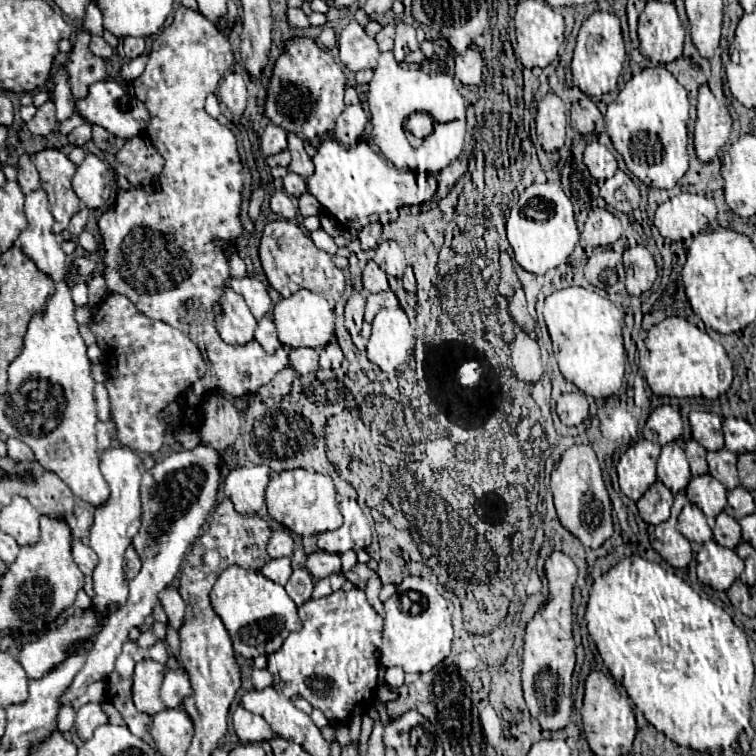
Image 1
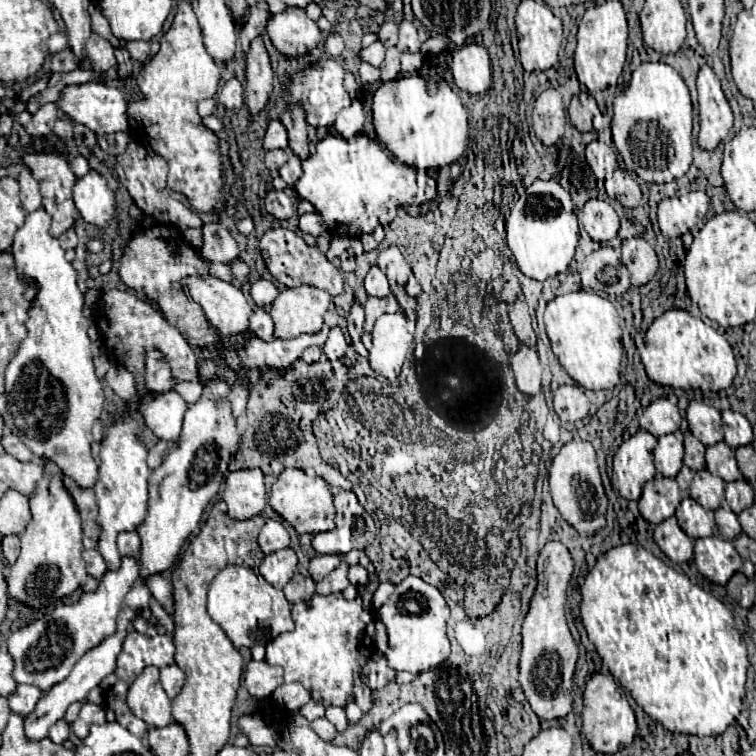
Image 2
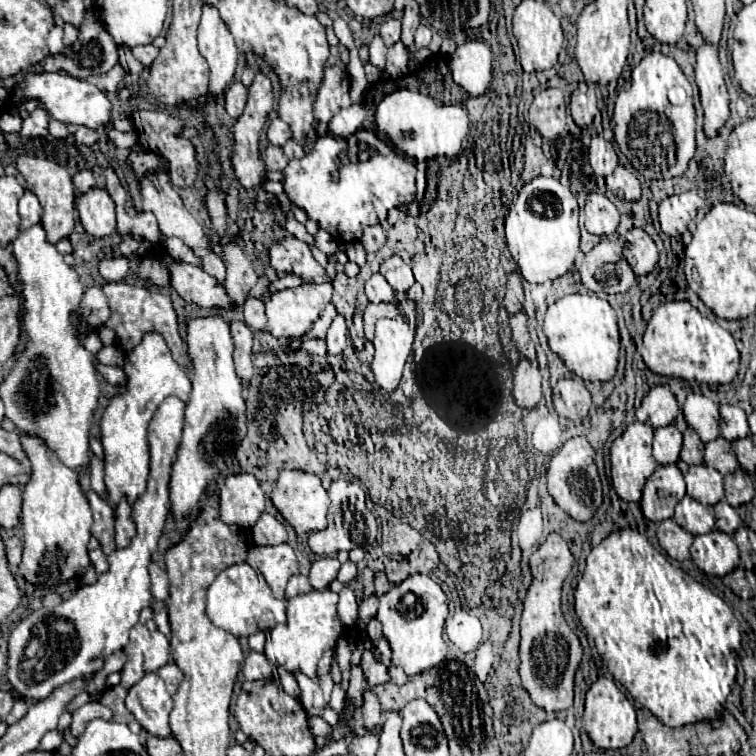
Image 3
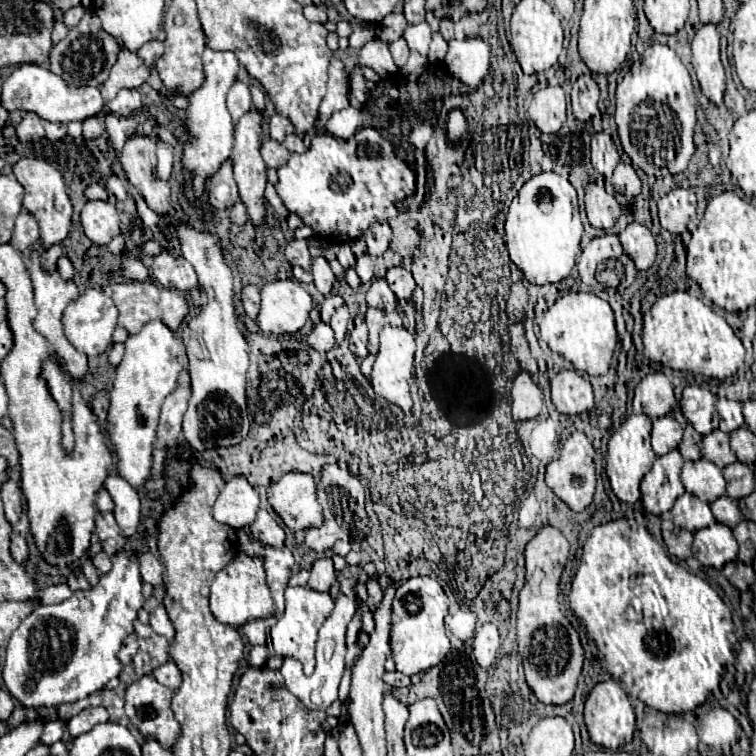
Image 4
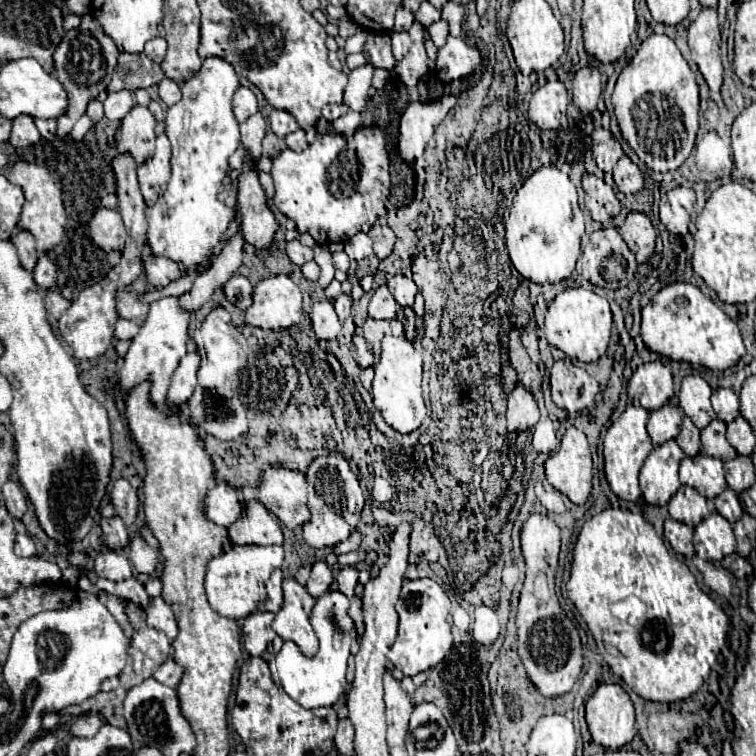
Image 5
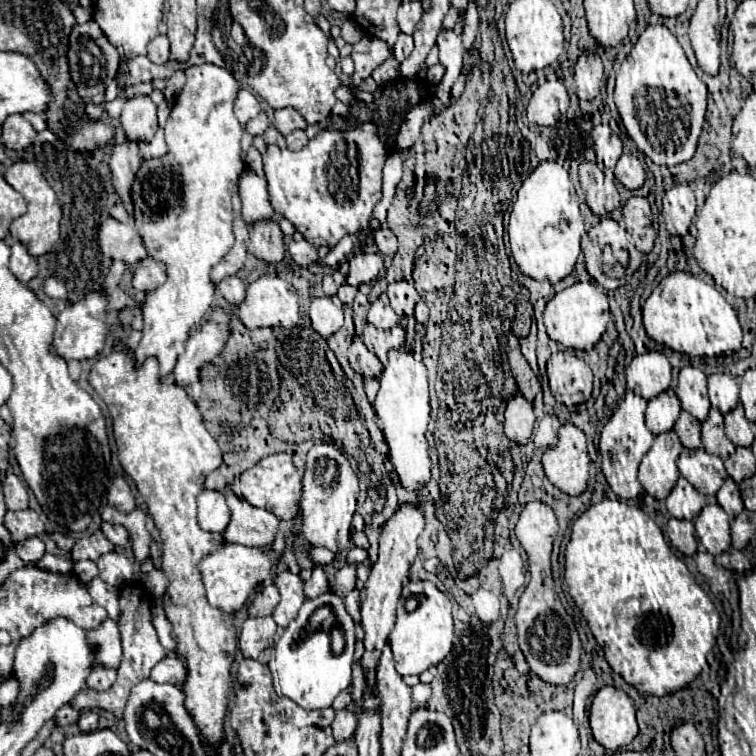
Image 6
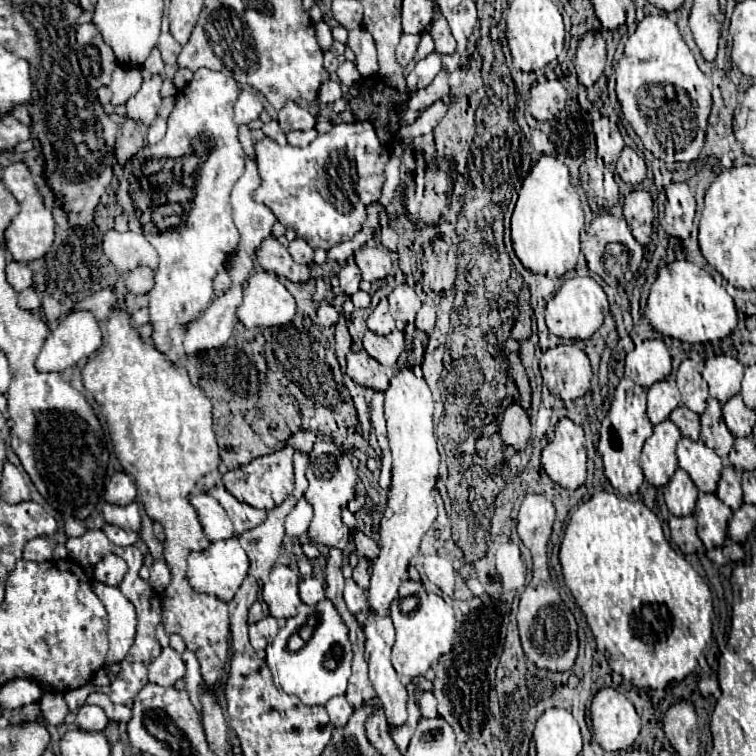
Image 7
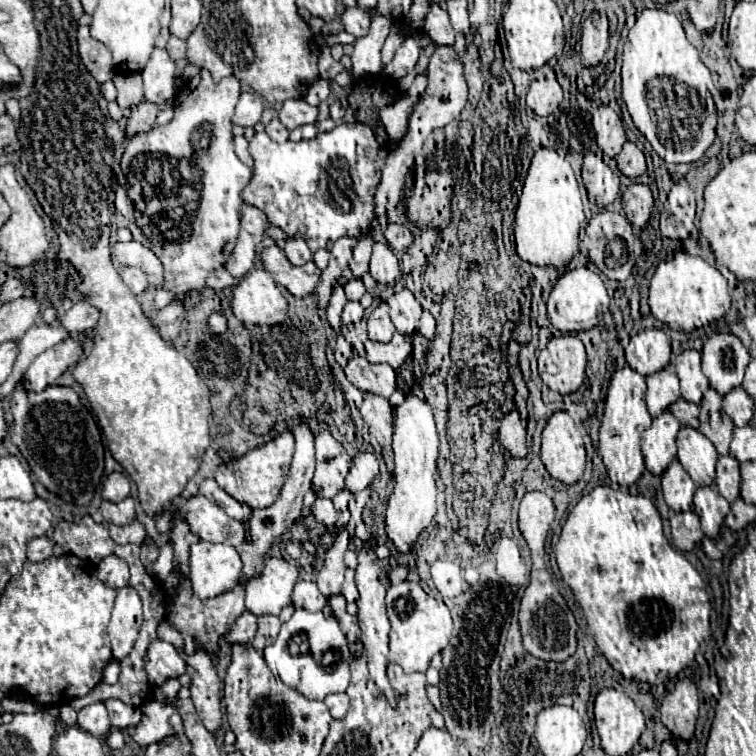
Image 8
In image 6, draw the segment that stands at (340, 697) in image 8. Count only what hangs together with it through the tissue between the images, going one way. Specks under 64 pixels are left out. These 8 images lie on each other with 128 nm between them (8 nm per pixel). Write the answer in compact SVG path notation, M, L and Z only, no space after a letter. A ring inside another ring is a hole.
M348 708L338 710L338 712L336 712L336 718L334 718L334 722L332 722L334 738L336 738L336 740L346 740L346 738L350 738L350 736L354 734L356 726L358 726L358 720L356 720L356 716L354 716Z

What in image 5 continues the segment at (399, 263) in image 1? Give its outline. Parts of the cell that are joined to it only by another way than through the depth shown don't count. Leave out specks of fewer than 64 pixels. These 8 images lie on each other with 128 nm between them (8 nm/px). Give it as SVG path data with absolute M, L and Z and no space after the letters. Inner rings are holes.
M402 274L394 276L388 280L388 290L392 292L392 296L396 298L396 302L400 306L412 306L414 304L414 296L416 296L416 284L412 278L406 278Z

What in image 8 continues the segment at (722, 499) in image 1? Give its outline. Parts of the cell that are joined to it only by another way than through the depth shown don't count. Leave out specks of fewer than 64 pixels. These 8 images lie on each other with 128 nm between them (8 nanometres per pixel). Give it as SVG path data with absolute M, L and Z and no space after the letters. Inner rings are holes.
M690 426L680 428L676 444L678 444L678 460L690 474L694 484L710 486L714 482L714 466L718 456L714 444L696 428Z

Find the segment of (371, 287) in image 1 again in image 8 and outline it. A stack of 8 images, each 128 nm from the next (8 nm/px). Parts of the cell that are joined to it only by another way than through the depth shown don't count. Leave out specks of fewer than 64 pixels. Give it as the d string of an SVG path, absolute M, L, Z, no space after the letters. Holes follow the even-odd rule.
M382 302L368 318L368 336L374 342L390 342L396 328L388 316L388 304Z

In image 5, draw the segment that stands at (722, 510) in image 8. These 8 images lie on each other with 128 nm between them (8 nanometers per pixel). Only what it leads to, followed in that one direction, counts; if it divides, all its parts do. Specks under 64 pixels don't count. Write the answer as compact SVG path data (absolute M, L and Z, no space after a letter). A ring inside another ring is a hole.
M718 512L706 516L694 528L694 540L704 544L708 560L722 560L724 556L732 554L736 548L736 538L734 538L732 526Z

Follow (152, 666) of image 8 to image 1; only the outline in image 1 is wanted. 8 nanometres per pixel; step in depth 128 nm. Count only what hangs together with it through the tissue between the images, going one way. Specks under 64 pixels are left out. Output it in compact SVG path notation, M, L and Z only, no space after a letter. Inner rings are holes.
M168 670L162 682L160 698L166 704L166 708L178 708L186 696L192 694L188 676L184 670Z

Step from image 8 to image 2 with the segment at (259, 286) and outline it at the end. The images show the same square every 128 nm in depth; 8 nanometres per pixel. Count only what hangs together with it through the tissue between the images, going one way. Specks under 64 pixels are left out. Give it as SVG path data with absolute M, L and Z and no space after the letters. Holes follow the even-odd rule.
M334 236L328 251L325 253L328 260L332 261L339 254L342 254L346 251L346 248L350 246L350 238L347 236ZM314 286L284 288L270 304L276 338L296 338L304 332L318 332L328 312L330 294Z

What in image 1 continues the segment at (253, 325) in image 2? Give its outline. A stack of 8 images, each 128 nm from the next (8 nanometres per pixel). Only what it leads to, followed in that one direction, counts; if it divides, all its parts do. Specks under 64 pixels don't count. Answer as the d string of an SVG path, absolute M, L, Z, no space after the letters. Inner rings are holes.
M268 314L258 320L254 338L262 344L262 348L264 348L266 352L274 352L276 348L282 346L280 340L278 340L278 336L276 336L276 326L274 326L274 322L272 322L272 318L270 318Z

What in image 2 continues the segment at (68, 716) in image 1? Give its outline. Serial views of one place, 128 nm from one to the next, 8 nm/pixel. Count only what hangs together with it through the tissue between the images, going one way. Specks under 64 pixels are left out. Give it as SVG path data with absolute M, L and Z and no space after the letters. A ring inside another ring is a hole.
M58 720L58 722L50 728L48 738L54 740L54 744L62 744L64 740L68 740L68 730L70 730L70 726L68 726L64 720Z

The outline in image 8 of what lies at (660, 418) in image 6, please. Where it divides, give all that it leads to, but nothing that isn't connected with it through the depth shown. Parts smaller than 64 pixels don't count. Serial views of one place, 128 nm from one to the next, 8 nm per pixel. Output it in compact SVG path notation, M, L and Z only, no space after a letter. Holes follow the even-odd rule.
M668 368L646 376L646 384L648 384L648 390L646 390L644 400L652 416L658 416L662 410L666 410L672 402L680 398L678 376Z

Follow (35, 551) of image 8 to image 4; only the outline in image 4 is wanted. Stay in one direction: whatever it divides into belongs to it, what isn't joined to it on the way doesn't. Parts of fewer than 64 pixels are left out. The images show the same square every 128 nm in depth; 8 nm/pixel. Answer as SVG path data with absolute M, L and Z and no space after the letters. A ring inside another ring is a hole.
M12 534L10 552L12 552L16 562L24 562L28 558L28 544L26 544L26 540L20 534Z

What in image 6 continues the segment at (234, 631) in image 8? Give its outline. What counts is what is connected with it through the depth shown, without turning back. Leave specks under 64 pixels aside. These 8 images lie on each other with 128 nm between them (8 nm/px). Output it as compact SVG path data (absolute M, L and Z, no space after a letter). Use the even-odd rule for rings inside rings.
M266 584L254 600L248 604L248 616L270 616L278 604L280 596L274 584Z

